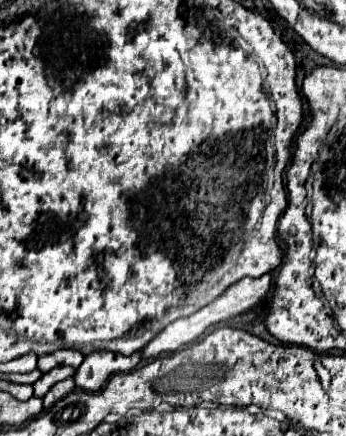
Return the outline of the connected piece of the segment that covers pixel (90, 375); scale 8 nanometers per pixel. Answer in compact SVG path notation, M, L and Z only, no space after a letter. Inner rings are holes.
M98 351L84 357L82 365L74 373L74 381L76 387L82 387L86 391L98 391L112 373L130 371L138 363L140 363L140 353L132 353L126 357L122 353Z

